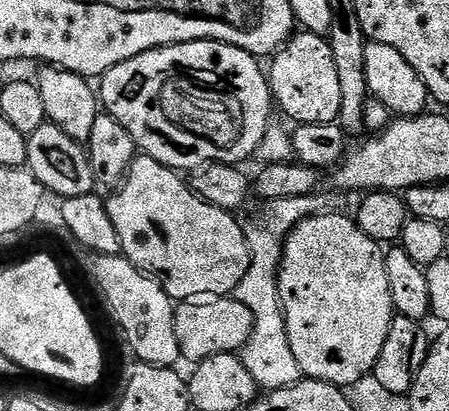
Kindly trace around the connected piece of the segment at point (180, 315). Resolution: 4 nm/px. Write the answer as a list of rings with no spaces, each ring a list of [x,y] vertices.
[[[211,298],[206,302],[183,302],[175,310],[175,329],[180,357],[198,362],[226,352],[238,353],[253,334],[253,314],[234,298]]]

